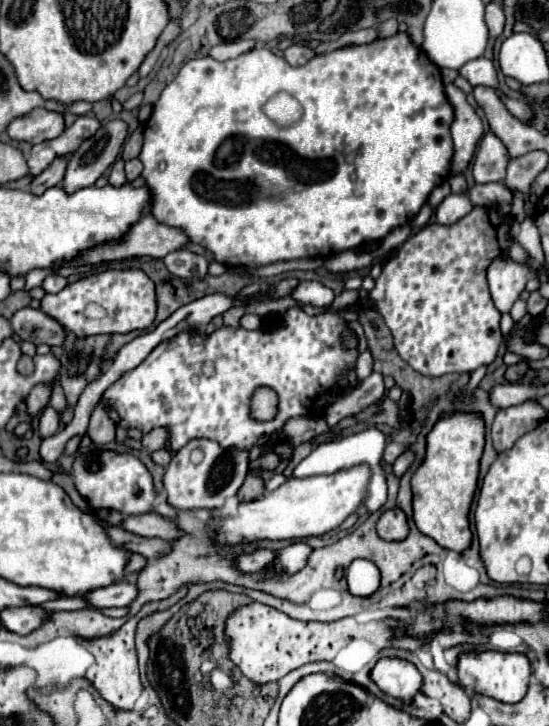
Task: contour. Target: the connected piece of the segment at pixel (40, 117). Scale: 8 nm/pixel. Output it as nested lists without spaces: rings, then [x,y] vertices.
[[[36,108],[26,116],[14,118],[8,124],[6,134],[12,140],[18,142],[30,142],[30,144],[38,144],[50,138],[56,138],[64,132],[66,124],[64,124],[64,114],[58,112],[50,112],[46,108]]]

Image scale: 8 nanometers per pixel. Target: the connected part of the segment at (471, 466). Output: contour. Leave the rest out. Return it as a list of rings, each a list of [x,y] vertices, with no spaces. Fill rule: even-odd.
[[[456,410],[438,418],[426,434],[426,454],[422,464],[412,474],[412,510],[414,524],[424,534],[434,538],[442,548],[462,552],[470,546],[472,532],[468,510],[478,484],[478,462],[484,448],[484,420],[480,412]]]

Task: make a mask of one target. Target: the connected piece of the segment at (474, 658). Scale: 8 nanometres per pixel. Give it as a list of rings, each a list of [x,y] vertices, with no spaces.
[[[468,652],[460,656],[460,684],[464,688],[470,688],[482,696],[496,698],[500,702],[516,704],[526,696],[528,680],[530,680],[532,668],[524,654],[504,654],[504,652]]]

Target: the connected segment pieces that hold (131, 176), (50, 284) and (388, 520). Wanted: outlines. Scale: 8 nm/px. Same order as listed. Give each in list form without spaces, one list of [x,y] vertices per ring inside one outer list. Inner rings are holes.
[[[138,158],[128,160],[128,162],[126,162],[126,178],[128,178],[128,182],[136,180],[140,174],[142,174],[142,162],[140,162]]]
[[[50,274],[50,276],[46,276],[46,280],[44,280],[42,288],[44,288],[46,292],[60,292],[60,290],[62,290],[66,284],[68,284],[68,280],[66,280],[64,276]]]
[[[400,508],[386,510],[376,522],[376,532],[382,540],[404,540],[408,536],[408,522]]]

